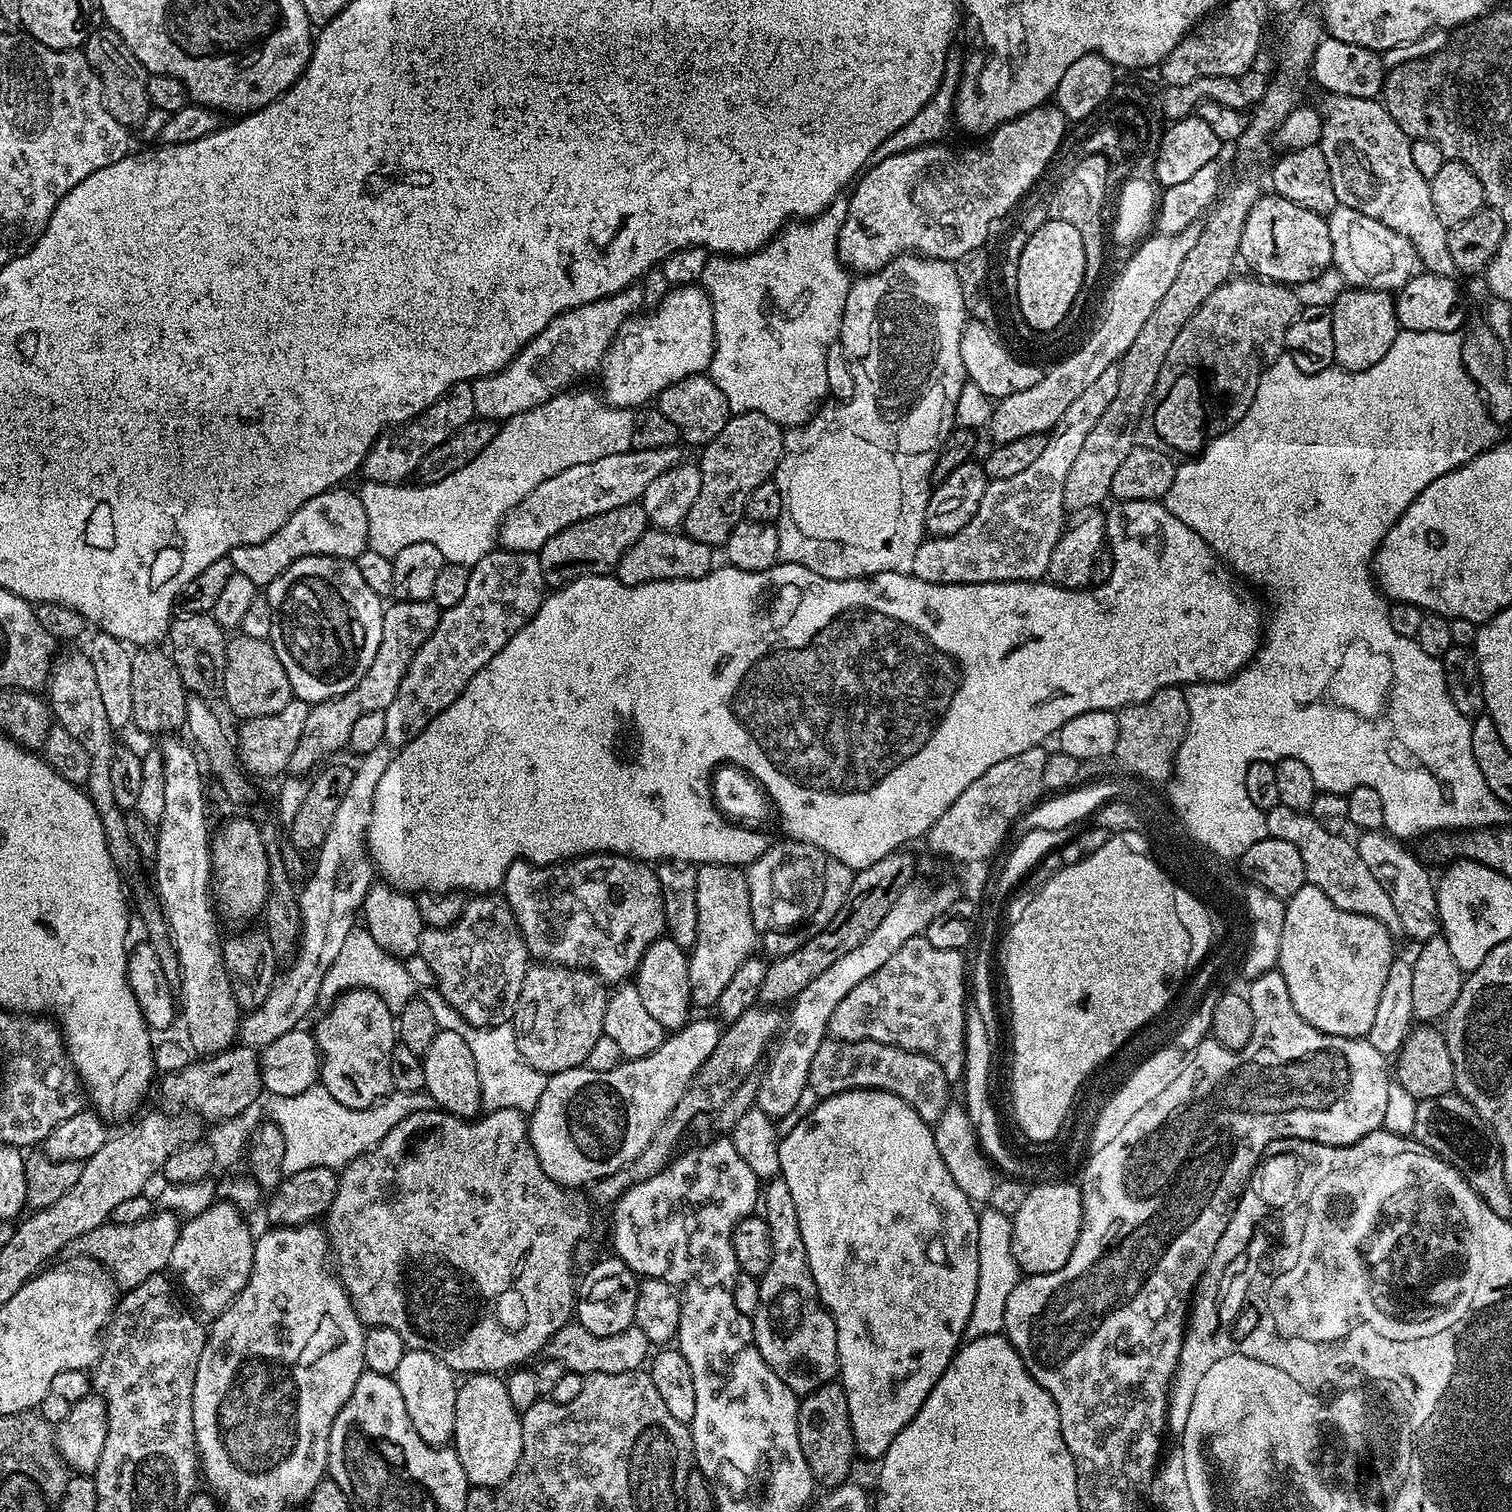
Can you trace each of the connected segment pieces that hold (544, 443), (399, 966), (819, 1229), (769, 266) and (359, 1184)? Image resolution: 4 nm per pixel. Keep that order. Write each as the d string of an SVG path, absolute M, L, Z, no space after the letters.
M580 390L562 392L556 397L554 401L554 407L556 407L556 428L497 427L494 442L490 442L490 446L486 446L486 450L482 450L482 454L478 454L478 458L474 458L474 462L470 462L470 466L462 466L462 470L454 470L454 474L450 474L450 478L442 478L442 482L438 482L437 484L420 484L419 486L415 486L416 488L410 489L409 492L396 492L400 490L361 491L359 493L360 501L362 502L362 506L366 506L366 526L368 527L369 549L391 558L398 554L398 550L403 550L405 546L410 546L414 542L431 542L431 544L441 552L442 558L447 563L474 565L482 558L486 558L486 554L490 554L497 547L500 521L507 516L508 511L514 506L518 506L518 502L522 502L522 498L526 498L526 494L530 494L530 490L537 488L543 480L546 478L554 478L554 474L562 474L562 470L570 470L570 466L582 466L582 462L594 462L598 458L606 458L606 454L631 452L633 447L630 442L630 434L634 431L636 412L631 408L616 408L613 404L607 404L597 393L595 396L592 392L576 391Z
M356 926L346 942L343 943L342 950L338 953L338 958L333 965L326 971L326 976L322 980L320 1000L325 1005L330 1006L343 992L349 992L355 988L369 988L393 1014L399 1014L418 992L414 978L410 978L404 960L398 956L392 956L369 934L367 928Z
M855 1088L842 1094L823 1097L792 1129L781 1135L780 1145L778 1146L778 1162L780 1163L780 1176L786 1182L786 1186L790 1186L790 1194L794 1198L794 1210L798 1210L798 1230L802 1236L802 1246L806 1252L806 1262L816 1287L816 1294L820 1298L820 1303L828 1309L830 1318L836 1327L838 1362L840 1363L838 1383L844 1388L846 1402L850 1406L850 1426L856 1439L856 1450L861 1457L869 1456L873 1462L876 1462L883 1457L885 1450L890 1446L890 1442L894 1442L896 1435L914 1418L914 1414L918 1414L918 1410L922 1410L922 1402L926 1402L930 1390L934 1390L934 1382L938 1382L938 1378L942 1378L946 1366L950 1366L953 1354L955 1354L956 1349L960 1347L965 1339L968 1323L970 1322L970 1314L974 1310L974 1294L978 1294L978 1212L977 1209L972 1209L975 1208L973 1201L969 1200L966 1194L962 1194L962 1190L958 1190L954 1178L950 1178L950 1170L946 1170L946 1162L942 1162L942 1154L938 1154L935 1131L902 1098L882 1090Z
M837 198L828 205L824 211L803 222L789 222L777 232L769 244L763 244L756 252L749 256L729 258L719 254L709 255L706 262L706 270L702 277L702 287L707 292L712 303L712 314L716 345L712 354L712 361L708 364L707 375L711 376L713 382L726 394L729 413L757 412L766 418L770 418L775 424L781 426L799 426L807 424L818 409L825 403L828 396L826 386L826 358L828 347L837 343L840 339L840 327L842 326L842 314L846 310L846 294L850 287L850 272L840 263L838 254L838 232L842 230L842 222L848 213L847 203Z
M507 1108L472 1119L451 1116L443 1110L411 1113L372 1149L346 1164L339 1178L334 1202L330 1202L322 1227L328 1234L334 1271L365 1326L390 1326L390 1330L395 1330L409 1349L417 1348L434 1354L446 1362L446 1366L450 1366L454 1373L504 1374L528 1362L539 1348L540 1351L547 1349L548 1339L558 1334L558 1330L562 1330L562 1326L573 1319L578 1276L572 1273L572 1251L579 1246L580 1236L588 1232L588 1212L583 1202L576 1197L579 1195L554 1183L546 1170L542 1170L538 1154L534 1154L534 1146L528 1137L528 1116L525 1113L516 1108Z

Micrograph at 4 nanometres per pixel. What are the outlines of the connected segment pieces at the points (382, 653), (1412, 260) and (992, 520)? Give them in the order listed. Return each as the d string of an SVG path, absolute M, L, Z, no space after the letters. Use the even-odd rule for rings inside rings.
M393 599L391 603L392 605L389 603L384 610L382 642L378 642L378 654L374 654L374 662L370 662L370 670L366 670L362 682L358 682L358 686L354 686L354 690L346 694L309 707L306 730L302 732L298 750L294 750L288 763L289 773L306 774L304 772L308 771L311 773L317 766L332 758L327 756L334 755L339 748L347 749L350 730L354 730L354 722L358 722L362 714L383 712L386 706L390 706L390 702L394 702L394 694L398 694L398 686L414 654L418 654L422 642L426 642L426 638L434 634L442 610L432 599L422 602Z
M1345 204L1337 206L1326 219L1332 243L1332 262L1345 285L1395 293L1416 275L1418 261L1414 246L1402 234L1390 230L1390 226L1382 226L1382 222L1366 218L1366 214Z
M1119 364L1106 366L1102 375L1087 390L1082 390L1082 394L1078 394L1074 402L1070 402L1066 414L1062 414L1054 431L1048 436L1046 450L1042 450L1038 459L1027 470L1014 474L1014 478L1002 478L989 483L987 490L982 494L982 502L978 502L978 514L974 514L974 518L970 518L970 522L966 522L962 530L949 536L926 538L920 543L918 554L914 554L911 575L922 578L922 582L935 584L994 584L1006 580L1043 581L1050 566L1050 550L1054 550L1058 538L1066 527L1062 498L1062 490L1066 487L1066 474L1070 474L1070 466L1074 466L1078 459L1078 454L1082 451L1082 442L1086 442L1086 434L1094 430L1098 418L1102 418L1106 406L1110 406L1110 401L1114 399L1119 377Z

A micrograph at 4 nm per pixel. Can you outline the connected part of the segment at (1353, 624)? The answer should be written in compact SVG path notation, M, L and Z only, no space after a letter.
M1401 330L1394 338L1394 346L1386 350L1386 358L1370 366L1370 370L1345 372L1343 368L1333 366L1309 376L1298 370L1291 355L1279 356L1260 376L1256 397L1244 417L1233 428L1213 435L1199 454L1185 459L1184 464L1177 467L1174 482L1170 482L1170 490L1162 501L1164 505L1174 514L1174 518L1178 518L1178 522L1186 522L1186 526L1190 526L1190 530L1194 530L1194 534L1198 534L1202 542L1206 542L1206 546L1210 546L1215 556L1224 561L1241 581L1247 582L1253 589L1268 588L1268 600L1272 603L1272 613L1269 616L1267 613L1262 628L1262 647L1248 667L1241 668L1230 680L1189 684L1184 688L1186 710L1190 710L1190 718L1186 734L1176 751L1171 778L1178 783L1172 784L1172 797L1176 799L1176 808L1180 808L1180 816L1184 816L1184 820L1188 820L1188 828L1192 828L1192 832L1204 840L1204 846L1212 844L1212 848L1220 848L1220 852L1236 852L1240 856L1254 846L1254 842L1261 840L1261 829L1257 821L1256 824L1252 821L1253 809L1248 806L1232 808L1232 784L1243 786L1246 770L1259 760L1275 762L1298 758L1310 766L1310 774L1314 774L1316 787L1320 790L1334 786L1330 784L1361 784L1378 790L1378 798L1382 798L1384 828L1402 842L1408 842L1411 836L1424 838L1449 830L1494 828L1509 823L1510 810L1497 798L1494 790L1486 786L1486 778L1482 778L1482 770L1478 770L1478 762L1474 762L1472 720L1464 716L1458 706L1454 706L1454 698L1450 698L1448 693L1443 663L1437 657L1426 654L1416 639L1398 634L1394 626L1390 626L1389 601L1378 591L1370 567L1370 561L1380 549L1385 534L1394 526L1394 522L1398 522L1398 518L1402 518L1414 498L1422 494L1430 482L1434 482L1434 478L1442 478L1442 474L1470 462L1501 439L1501 425L1493 420L1480 389L1464 368L1463 345L1460 332Z

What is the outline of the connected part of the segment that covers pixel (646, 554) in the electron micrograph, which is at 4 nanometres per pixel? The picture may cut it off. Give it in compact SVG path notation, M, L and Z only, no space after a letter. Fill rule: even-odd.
M652 528L642 533L616 563L616 579L626 586L642 586L655 580L693 580L707 576L714 567L713 545L694 542L680 530Z

